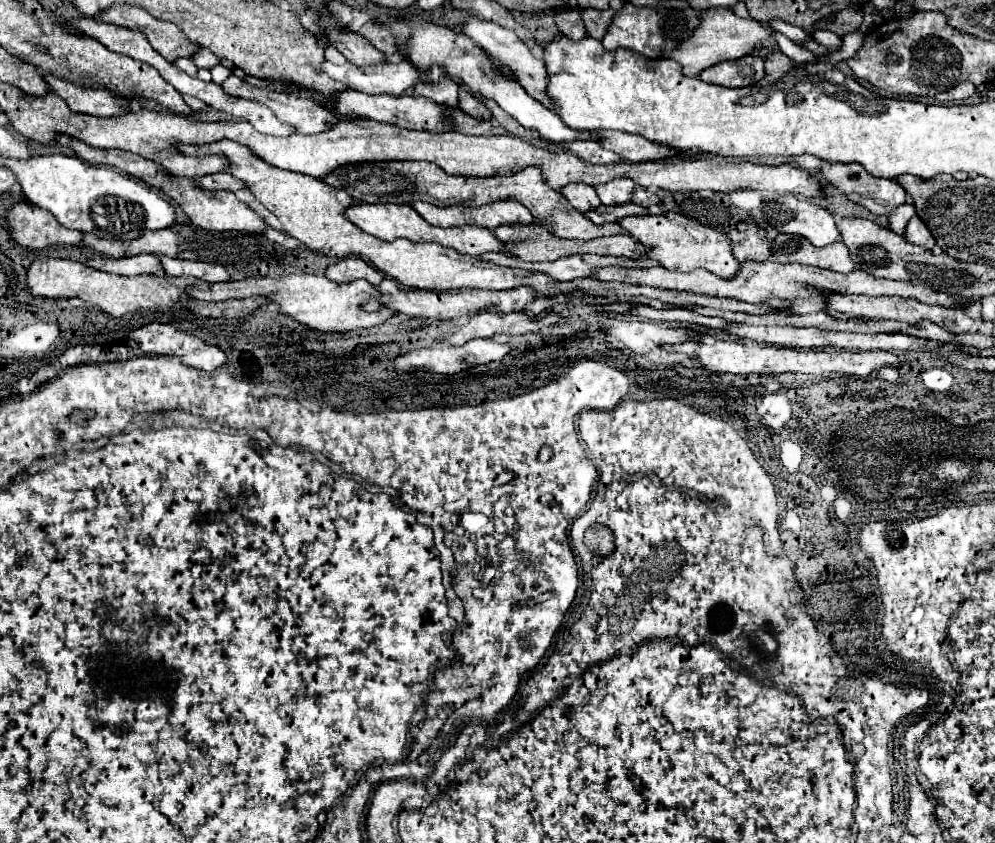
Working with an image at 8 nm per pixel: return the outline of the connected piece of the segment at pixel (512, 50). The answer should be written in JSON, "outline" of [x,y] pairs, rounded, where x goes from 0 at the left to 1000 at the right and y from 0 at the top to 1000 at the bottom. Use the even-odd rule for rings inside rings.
{"outline":[[[471,20],[471,23],[467,23],[467,30],[465,30],[463,39],[467,39],[469,44],[473,44],[475,51],[479,51],[479,53],[481,53],[483,58],[487,58],[491,65],[495,65],[497,70],[502,70],[504,75],[508,75],[508,77],[520,89],[522,98],[524,98],[542,122],[546,122],[546,125],[552,127],[554,132],[558,129],[556,117],[548,110],[552,96],[550,96],[550,82],[548,82],[546,70],[540,70],[540,68],[532,60],[532,56],[530,56],[516,37],[512,37],[512,34],[499,30],[499,27],[493,27],[493,25],[483,25],[483,23],[473,23],[473,20]]]}

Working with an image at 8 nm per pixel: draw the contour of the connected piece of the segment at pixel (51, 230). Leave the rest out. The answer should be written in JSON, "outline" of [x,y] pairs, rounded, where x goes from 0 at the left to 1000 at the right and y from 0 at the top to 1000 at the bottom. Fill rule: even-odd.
{"outline":[[[27,238],[11,243],[7,250],[7,272],[15,288],[27,295],[45,295],[55,288],[81,293],[81,274],[61,269],[49,250],[41,250]]]}

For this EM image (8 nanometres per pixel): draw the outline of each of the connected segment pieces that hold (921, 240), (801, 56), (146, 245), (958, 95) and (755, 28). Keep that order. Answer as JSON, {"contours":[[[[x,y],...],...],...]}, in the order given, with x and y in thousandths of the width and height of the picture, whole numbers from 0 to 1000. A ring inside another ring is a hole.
{"contours":[[[[922,255],[918,260],[914,260],[912,272],[910,272],[910,284],[918,291],[926,291],[926,293],[932,293],[932,295],[936,295],[940,291],[938,279],[934,276],[930,265]]],[[[779,38],[778,46],[785,62],[789,63],[796,72],[801,75],[818,75],[821,71],[821,66],[818,63],[811,57],[796,51],[796,49],[786,39]]],[[[162,272],[162,274],[146,274],[142,281],[130,286],[126,302],[134,305],[142,300],[152,300],[152,302],[178,305],[178,298],[180,298],[178,279],[172,272]]],[[[970,96],[970,98],[966,98],[966,101],[960,103],[960,113],[958,113],[958,117],[960,117],[960,120],[966,120],[966,117],[976,115],[978,110],[980,110],[980,101],[974,98],[974,96]]],[[[721,8],[721,11],[705,13],[705,30],[701,32],[701,37],[696,37],[692,46],[682,51],[682,56],[674,60],[670,70],[680,72],[686,82],[686,89],[703,91],[703,87],[711,79],[717,79],[727,72],[739,72],[747,65],[753,65],[761,51],[765,51],[775,42],[777,42],[777,34],[773,30],[765,30],[763,25],[757,25],[757,23],[745,23],[735,11]]]]}

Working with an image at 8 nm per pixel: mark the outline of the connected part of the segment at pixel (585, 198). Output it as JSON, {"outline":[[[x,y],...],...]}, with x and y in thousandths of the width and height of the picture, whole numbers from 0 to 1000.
{"outline":[[[572,217],[564,224],[564,231],[568,231],[568,236],[584,253],[600,248],[604,243],[600,229],[596,222],[588,219],[588,217]]]}

